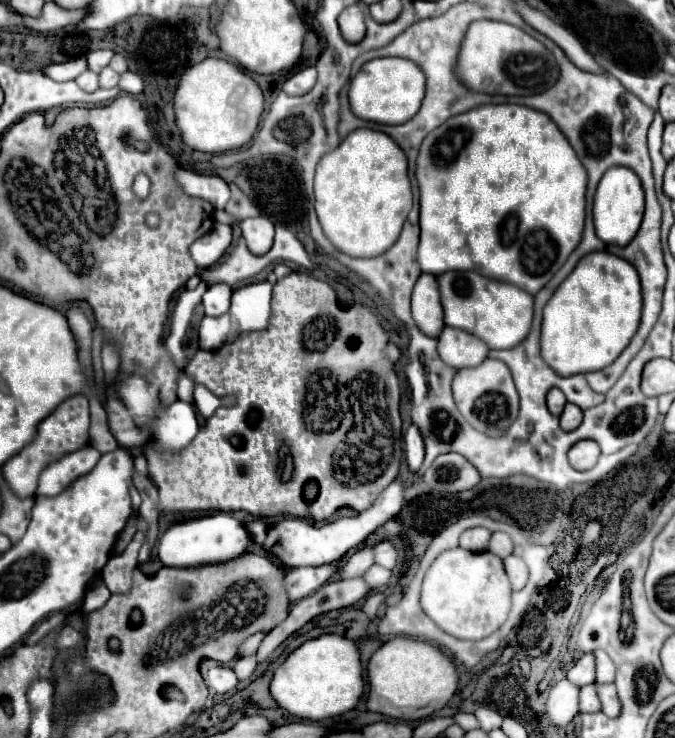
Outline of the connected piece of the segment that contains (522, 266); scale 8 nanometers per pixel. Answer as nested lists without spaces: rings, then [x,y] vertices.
[[[482,104],[478,108],[472,108],[464,114],[452,116],[446,120],[440,128],[430,132],[420,148],[418,156],[418,170],[416,178],[420,184],[420,246],[418,246],[418,264],[422,272],[430,274],[440,274],[440,272],[450,272],[450,270],[476,270],[482,276],[496,278],[496,280],[506,280],[510,284],[516,284],[524,288],[526,292],[536,294],[546,286],[546,282],[562,268],[570,252],[578,246],[584,230],[584,218],[586,218],[586,186],[588,186],[588,174],[584,172],[580,158],[576,156],[574,148],[568,144],[568,138],[560,132],[560,128],[554,124],[548,114],[528,108],[528,106],[518,106],[518,104]]]

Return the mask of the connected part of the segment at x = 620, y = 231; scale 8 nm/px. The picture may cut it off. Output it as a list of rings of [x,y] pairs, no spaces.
[[[612,166],[602,176],[596,196],[594,196],[594,226],[596,234],[602,242],[614,244],[614,246],[626,246],[638,232],[644,216],[644,190],[642,182],[626,166]]]

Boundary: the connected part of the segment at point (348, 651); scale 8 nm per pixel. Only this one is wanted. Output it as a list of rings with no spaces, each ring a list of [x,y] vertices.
[[[322,634],[320,638],[298,646],[278,666],[270,684],[270,692],[278,706],[292,716],[318,722],[356,708],[366,688],[362,672],[364,668],[360,662],[360,650],[354,640],[340,634]]]

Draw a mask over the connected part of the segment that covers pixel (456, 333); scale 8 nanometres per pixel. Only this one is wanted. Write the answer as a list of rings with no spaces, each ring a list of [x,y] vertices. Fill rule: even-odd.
[[[444,328],[444,332],[438,338],[438,354],[440,358],[452,366],[452,368],[470,368],[484,362],[488,356],[488,346],[478,338],[470,336],[470,332],[456,330],[456,328]]]

